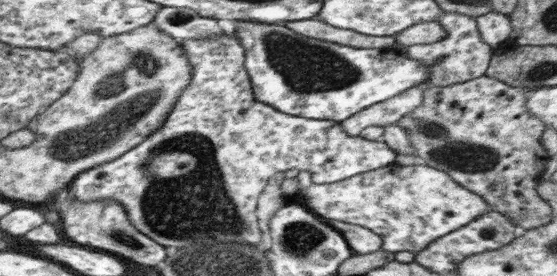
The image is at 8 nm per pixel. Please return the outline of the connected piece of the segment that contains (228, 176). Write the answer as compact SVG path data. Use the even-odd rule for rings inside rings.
M238 33L184 40L186 54L194 66L194 79L178 99L178 105L168 117L166 125L116 162L83 172L73 181L70 194L82 202L120 202L126 206L132 224L164 246L184 248L190 242L204 240L206 244L242 242L256 248L262 244L256 202L269 177L288 170L306 170L316 183L332 184L394 163L397 152L383 140L373 141L360 135L348 135L339 122L284 114L256 99L252 82L246 74L246 50Z

